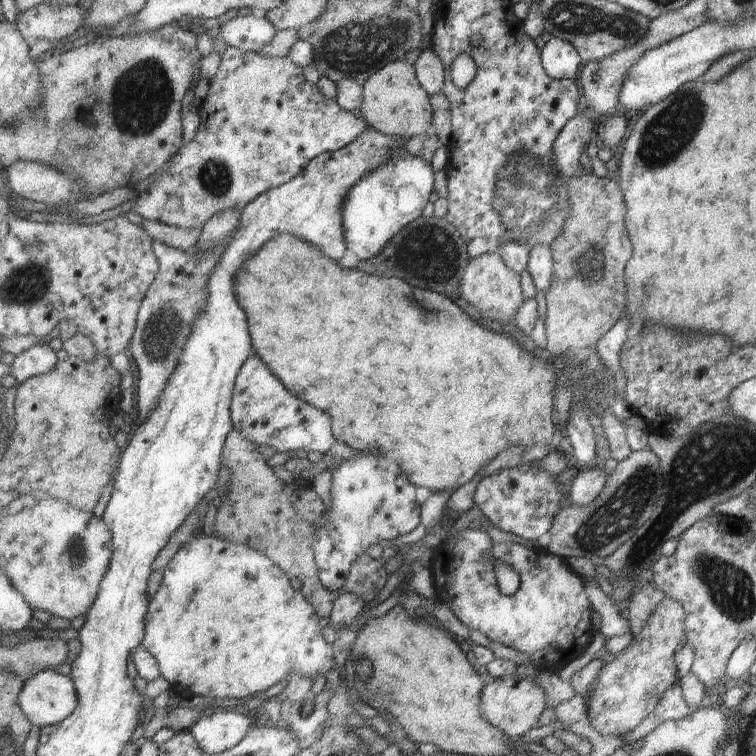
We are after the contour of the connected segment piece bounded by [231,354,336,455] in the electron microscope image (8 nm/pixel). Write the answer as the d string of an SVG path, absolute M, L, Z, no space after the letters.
M257 354L251 355L241 367L240 374L236 378L236 390L231 408L235 430L242 432L255 444L270 446L277 452L296 452L297 455L302 452L304 454L319 452L324 455L331 450L331 446L334 446L336 436L331 428L331 416L293 394Z

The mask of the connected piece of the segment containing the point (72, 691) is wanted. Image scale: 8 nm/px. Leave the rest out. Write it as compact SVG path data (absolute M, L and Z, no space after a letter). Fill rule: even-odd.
M47 669L35 673L20 692L23 712L38 727L60 723L78 705L78 692L72 677Z

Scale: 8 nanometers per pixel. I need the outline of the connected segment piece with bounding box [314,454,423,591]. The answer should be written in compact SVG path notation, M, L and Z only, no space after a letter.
M361 454L335 469L331 491L326 496L328 522L318 531L314 551L320 579L325 588L341 590L348 580L352 564L373 546L381 547L397 536L416 532L422 525L421 504L417 502L417 486L387 456Z

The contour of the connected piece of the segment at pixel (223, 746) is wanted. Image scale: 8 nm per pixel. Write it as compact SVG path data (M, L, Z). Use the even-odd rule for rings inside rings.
M227 709L200 718L189 731L206 753L216 755L237 746L254 726L254 718Z

